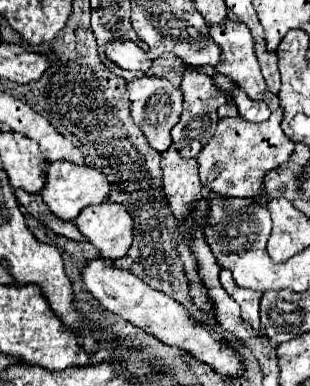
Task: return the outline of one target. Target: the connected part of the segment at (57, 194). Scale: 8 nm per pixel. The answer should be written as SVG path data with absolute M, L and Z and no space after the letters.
M53 162L49 164L47 172L47 182L41 192L41 198L49 206L49 210L59 216L61 220L75 220L79 212L91 204L101 204L107 200L111 192L111 182L107 176L87 164L73 164L73 162Z

